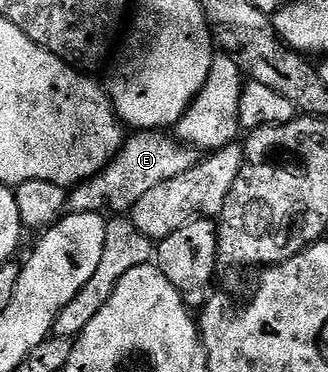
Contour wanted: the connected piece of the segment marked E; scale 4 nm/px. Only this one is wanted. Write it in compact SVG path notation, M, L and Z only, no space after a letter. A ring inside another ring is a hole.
M141 130L133 137L126 139L121 145L121 149L117 151L117 155L101 169L100 172L94 174L90 180L83 180L76 185L68 193L67 208L69 212L78 212L79 214L87 214L88 212L108 213L108 208L113 214L129 214L132 213L134 206L139 202L139 198L143 198L143 194L147 194L147 190L151 190L151 186L159 186L159 182L167 182L171 178L179 178L179 174L183 174L187 170L191 170L199 162L198 149L192 146L186 146L180 140L169 134L162 134L157 130Z

